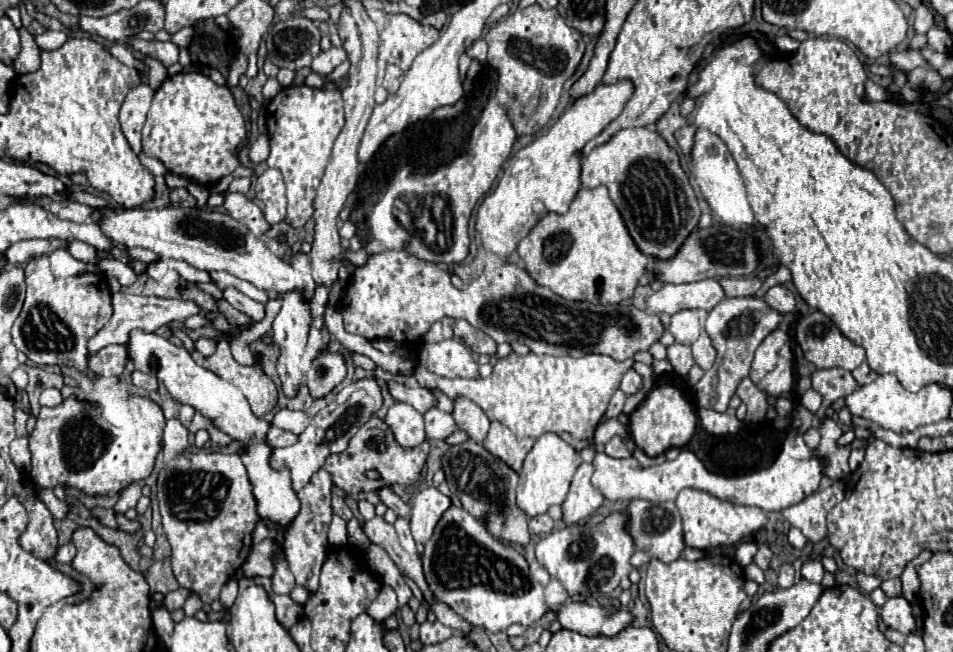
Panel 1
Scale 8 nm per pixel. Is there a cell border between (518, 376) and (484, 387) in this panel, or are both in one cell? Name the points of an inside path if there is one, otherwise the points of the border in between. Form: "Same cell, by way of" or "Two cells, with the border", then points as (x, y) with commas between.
Same cell, by way of (527, 388), (520, 393)

